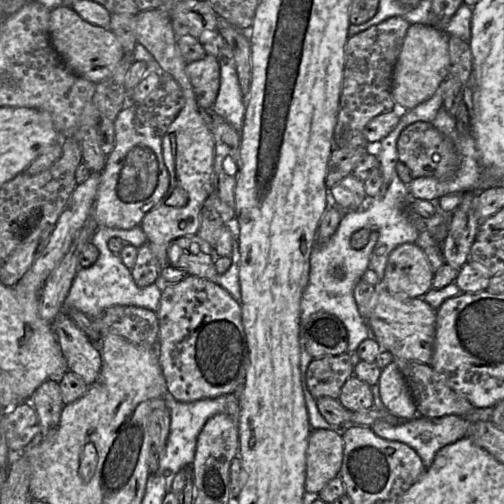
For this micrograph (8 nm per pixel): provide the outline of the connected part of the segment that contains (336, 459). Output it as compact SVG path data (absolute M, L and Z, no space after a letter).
M332 429L312 430L306 452L308 495L318 495L330 480L340 476L343 452L343 435Z

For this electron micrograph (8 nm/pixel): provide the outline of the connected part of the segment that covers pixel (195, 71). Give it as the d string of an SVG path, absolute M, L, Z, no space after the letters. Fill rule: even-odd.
M207 54L203 59L186 64L199 107L213 108L220 86L220 65L217 58Z

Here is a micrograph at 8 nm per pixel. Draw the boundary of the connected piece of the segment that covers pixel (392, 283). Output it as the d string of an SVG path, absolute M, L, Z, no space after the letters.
M404 243L389 254L381 286L394 295L424 297L432 289L435 271L416 243Z

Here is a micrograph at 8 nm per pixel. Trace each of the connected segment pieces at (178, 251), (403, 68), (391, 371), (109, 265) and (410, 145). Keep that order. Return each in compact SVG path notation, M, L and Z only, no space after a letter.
M197 234L173 240L167 254L170 265L185 270L189 275L217 281L219 274L215 267L214 249Z
M410 25L391 77L391 95L396 106L409 110L432 97L445 80L449 64L448 34L431 25Z
M394 361L382 369L378 383L381 400L390 413L405 420L418 415L407 382Z
M140 225L131 229L119 229L106 226L96 228L90 241L99 250L98 259L92 266L88 268L80 268L78 270L64 302L63 310L66 313L69 310L79 310L90 319L94 319L112 306L136 306L154 312L158 310L163 287L159 282L143 288L138 287L132 277L132 269L125 266L120 254L113 253L109 249L108 242L113 237L123 239L136 248L141 247L148 241L147 236Z
M417 121L403 129L398 137L399 160L411 171L414 177L432 176L448 179L460 165L459 155L453 141L437 130L433 123Z

